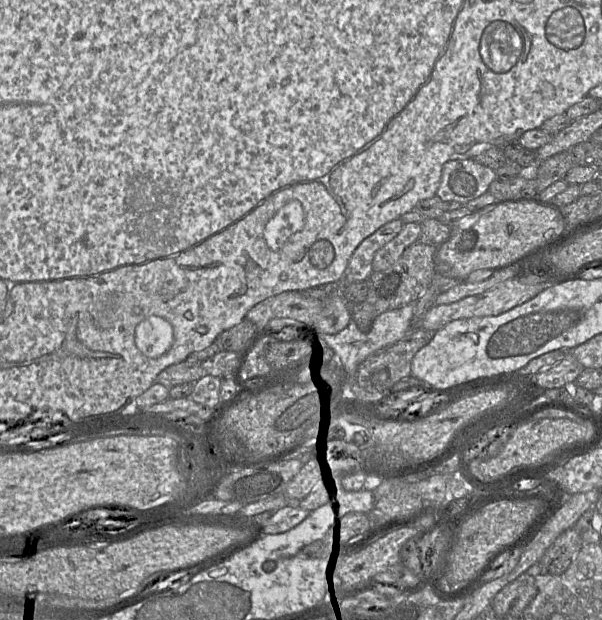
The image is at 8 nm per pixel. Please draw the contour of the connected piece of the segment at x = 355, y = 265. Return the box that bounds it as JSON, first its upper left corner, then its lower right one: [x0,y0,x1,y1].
[345,218,404,283]

